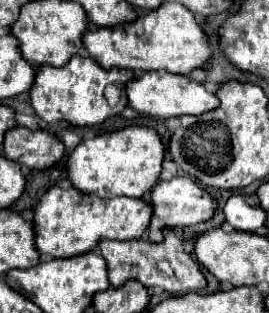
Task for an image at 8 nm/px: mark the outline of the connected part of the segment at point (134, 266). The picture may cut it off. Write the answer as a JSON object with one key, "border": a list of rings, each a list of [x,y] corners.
{"border":[[[164,231],[164,241],[162,243],[150,243],[144,239],[132,239],[132,241],[100,241],[98,245],[100,255],[108,263],[108,277],[110,283],[116,287],[122,287],[126,281],[136,279],[144,287],[160,287],[168,291],[170,295],[184,295],[188,291],[204,289],[206,287],[206,277],[200,271],[200,265],[192,259],[190,253],[184,251],[182,239],[172,231]]]}

